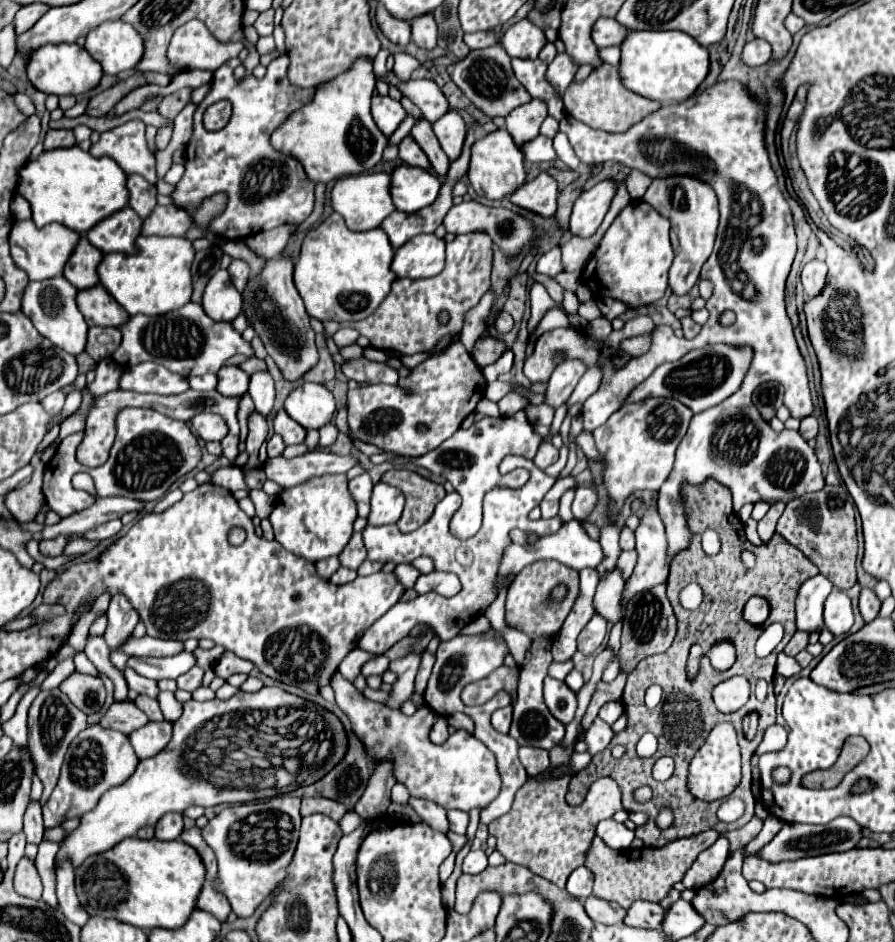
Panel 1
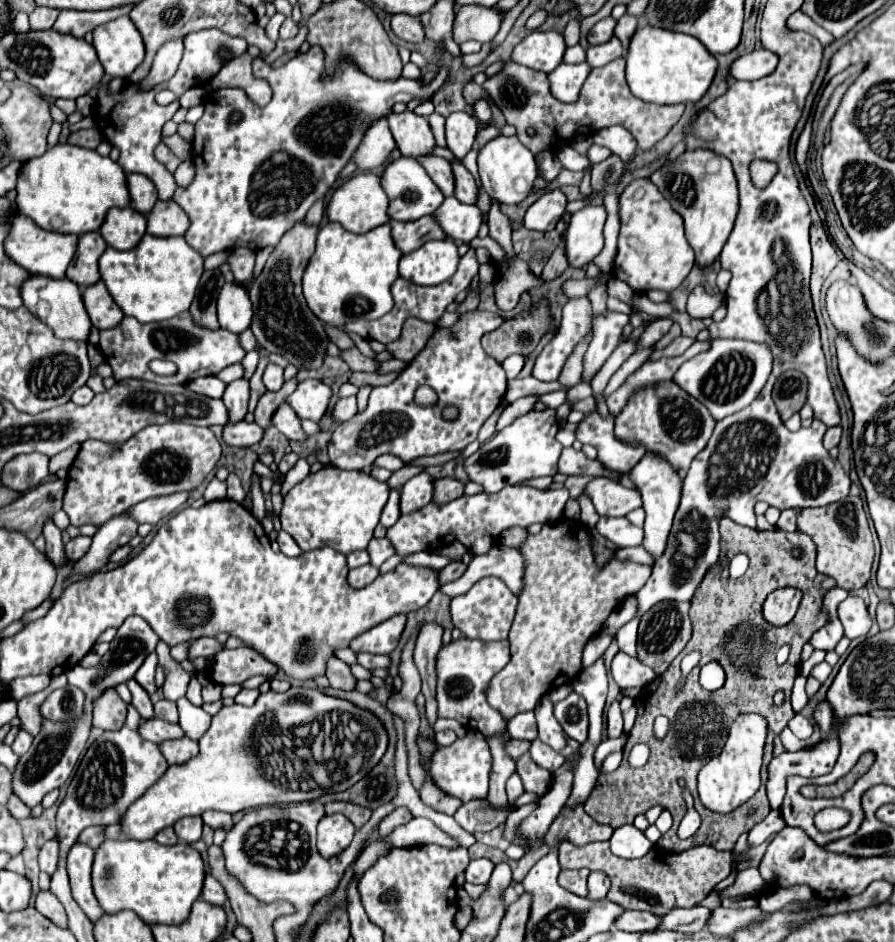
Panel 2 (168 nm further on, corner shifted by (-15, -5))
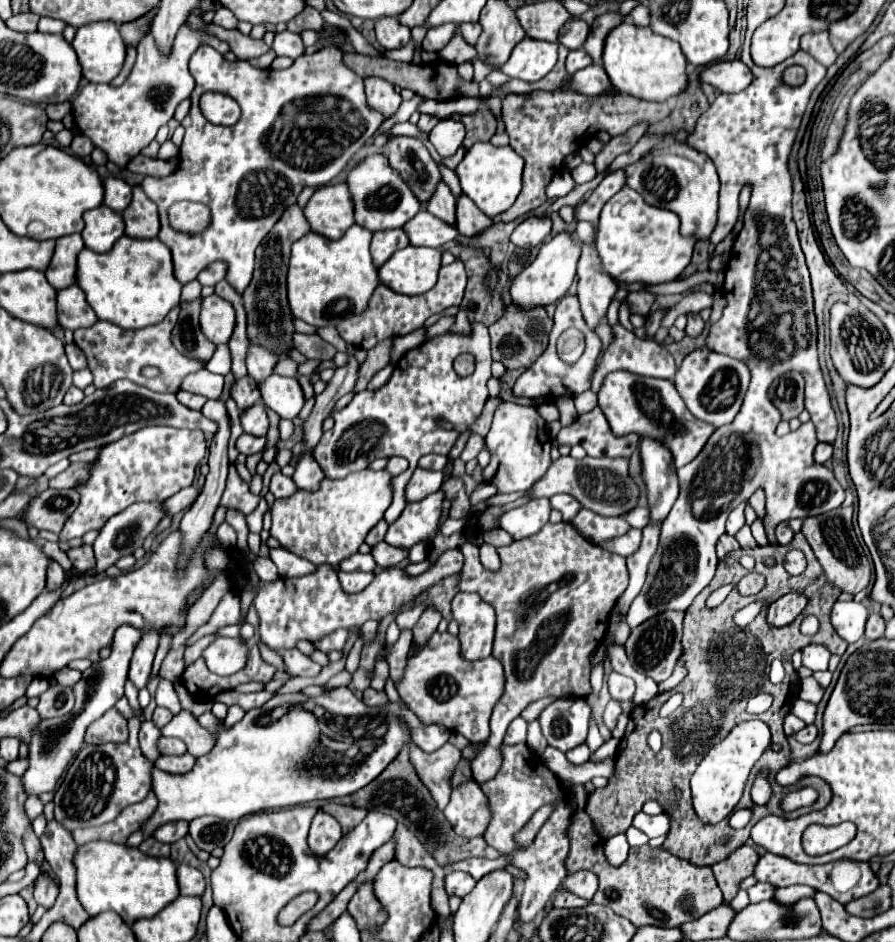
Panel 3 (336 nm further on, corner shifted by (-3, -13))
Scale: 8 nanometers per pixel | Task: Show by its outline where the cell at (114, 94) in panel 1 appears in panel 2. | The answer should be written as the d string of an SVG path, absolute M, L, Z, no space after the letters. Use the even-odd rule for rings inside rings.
M171 40L167 44L163 44L163 48L159 48L159 52L155 56L151 72L147 74L145 80L141 80L141 88L151 90L155 84L169 80L181 62L181 54L183 54L181 40Z

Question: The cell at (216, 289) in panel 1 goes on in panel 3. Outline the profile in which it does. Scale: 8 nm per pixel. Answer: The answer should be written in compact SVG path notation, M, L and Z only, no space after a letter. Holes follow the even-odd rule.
M213 294L201 300L199 324L207 340L211 340L217 346L227 344L235 328L235 310L227 300Z

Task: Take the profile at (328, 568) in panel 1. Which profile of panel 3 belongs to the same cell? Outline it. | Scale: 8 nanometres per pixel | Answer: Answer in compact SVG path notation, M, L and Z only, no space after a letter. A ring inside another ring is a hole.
M359 552L349 556L347 560L343 560L339 566L343 572L357 572L357 570L359 572L375 572L377 570L373 556L371 554L359 554Z

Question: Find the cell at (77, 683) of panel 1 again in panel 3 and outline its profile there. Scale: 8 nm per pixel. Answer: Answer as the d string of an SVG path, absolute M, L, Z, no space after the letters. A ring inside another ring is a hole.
M111 708L105 716L95 720L85 734L87 744L107 744L107 742L125 742L129 736L127 732L127 720Z

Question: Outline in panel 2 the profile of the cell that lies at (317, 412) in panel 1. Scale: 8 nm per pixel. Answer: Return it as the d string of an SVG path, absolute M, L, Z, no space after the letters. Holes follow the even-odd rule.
M303 380L297 384L297 390L287 398L287 404L297 412L299 418L319 422L333 396L331 386L323 384L321 380Z

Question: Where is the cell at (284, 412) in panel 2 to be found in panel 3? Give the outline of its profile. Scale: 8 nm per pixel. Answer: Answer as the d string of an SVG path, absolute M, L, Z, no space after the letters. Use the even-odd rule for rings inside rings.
M261 402L253 404L253 408L247 408L239 414L243 432L253 434L253 436L265 436L267 428L269 428L269 420L267 420L267 412L265 406Z

